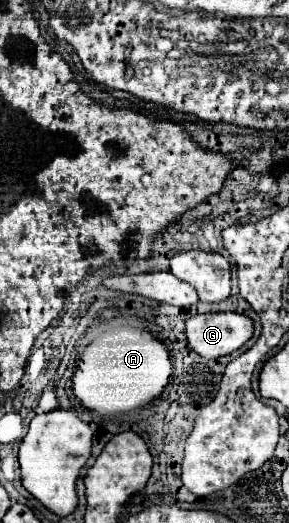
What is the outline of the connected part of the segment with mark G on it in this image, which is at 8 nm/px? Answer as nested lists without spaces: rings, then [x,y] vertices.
[[[205,313],[187,319],[187,341],[207,359],[231,355],[253,335],[253,321],[239,313]]]

